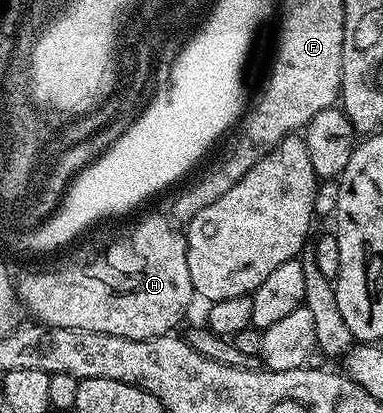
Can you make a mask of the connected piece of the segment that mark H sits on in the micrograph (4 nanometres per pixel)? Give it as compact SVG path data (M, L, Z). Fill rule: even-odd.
M150 214L134 226L123 242L114 242L103 258L87 266L70 266L67 270L46 270L43 274L26 274L16 282L18 301L30 309L31 319L44 326L88 328L88 332L104 332L108 336L124 336L128 340L148 340L171 333L174 325L186 314L196 295L192 276L188 276L188 256L183 231L162 214Z

